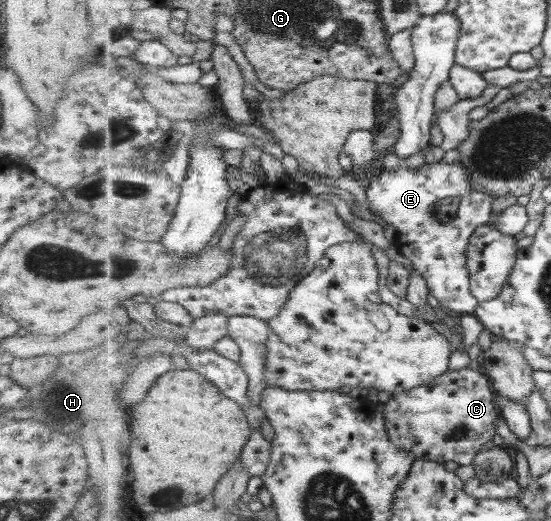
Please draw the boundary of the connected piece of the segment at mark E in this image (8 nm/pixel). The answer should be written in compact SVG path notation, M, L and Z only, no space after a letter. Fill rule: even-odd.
M442 161L425 163L419 168L401 166L393 175L382 172L381 178L366 186L366 193L371 212L397 230L398 251L412 262L413 268L428 282L431 296L435 296L446 311L473 315L480 302L471 292L467 250L475 231L491 222L495 216L495 197L477 190L465 166L459 161L452 164ZM452 196L461 198L460 209L455 220L443 224L433 218L431 207L438 200Z

